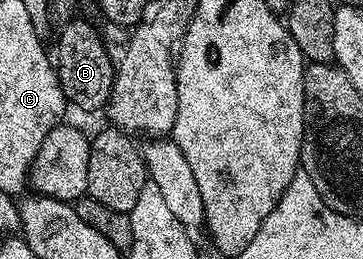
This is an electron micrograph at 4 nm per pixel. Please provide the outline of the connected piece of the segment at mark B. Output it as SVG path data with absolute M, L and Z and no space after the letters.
M72 20L59 30L57 38L57 58L55 54L55 69L57 79L61 82L61 90L65 93L66 103L70 107L78 106L81 110L97 110L106 105L109 100L109 93L113 91L113 76L115 73L114 59L109 59L110 47L106 45L100 29L93 27L89 22Z

